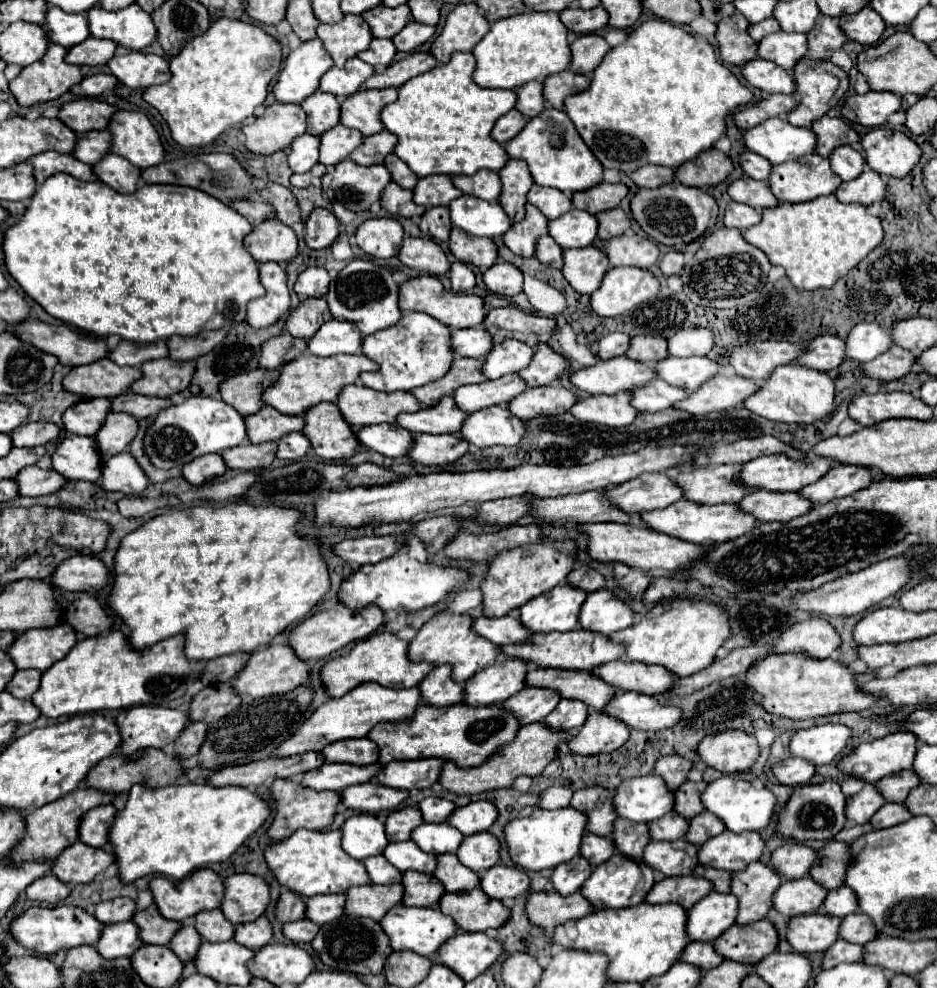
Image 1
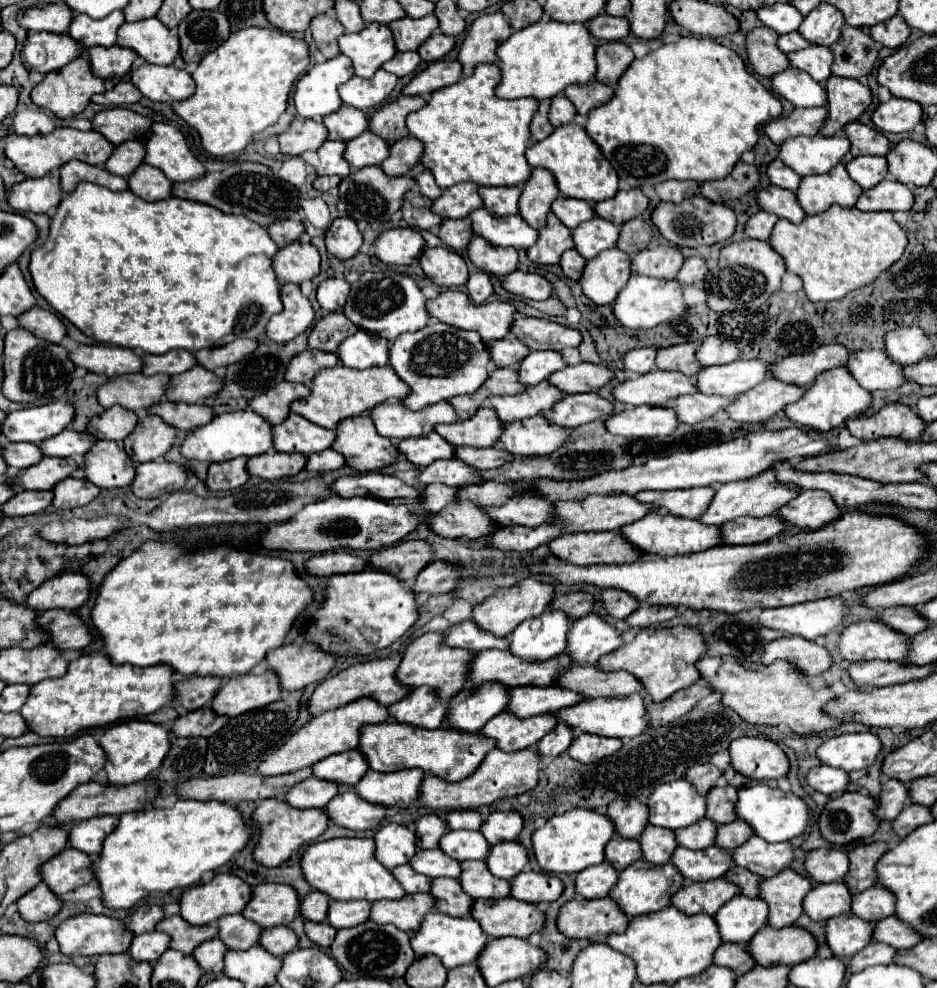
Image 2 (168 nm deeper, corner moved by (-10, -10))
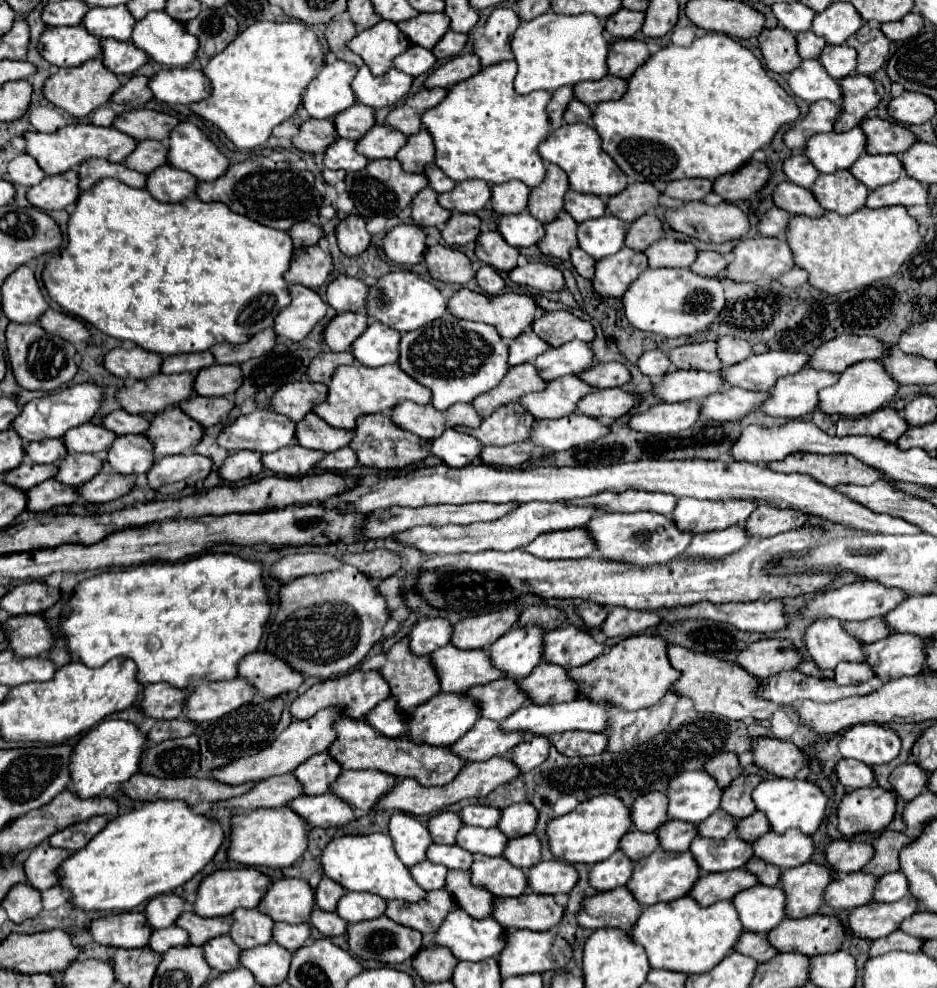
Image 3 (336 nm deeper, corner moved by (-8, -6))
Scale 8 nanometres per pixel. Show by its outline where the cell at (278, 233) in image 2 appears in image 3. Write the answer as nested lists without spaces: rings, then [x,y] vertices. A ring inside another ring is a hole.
[[[302,222],[302,224],[294,224],[290,236],[294,240],[294,248],[304,248],[304,246],[316,246],[318,240],[324,236],[324,232],[320,226],[312,222]]]

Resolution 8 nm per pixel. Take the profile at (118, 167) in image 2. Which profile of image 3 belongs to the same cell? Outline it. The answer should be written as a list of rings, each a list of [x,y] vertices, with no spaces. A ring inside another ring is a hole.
[[[154,140],[140,142],[136,146],[136,152],[132,152],[124,160],[124,164],[142,174],[150,174],[156,168],[168,164],[168,146],[164,142],[154,142]]]

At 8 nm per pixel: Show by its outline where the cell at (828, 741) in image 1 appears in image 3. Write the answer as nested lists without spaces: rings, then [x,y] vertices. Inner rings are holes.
[[[860,724],[848,728],[840,740],[840,754],[844,758],[860,760],[868,766],[886,764],[900,752],[900,736],[892,728],[878,724]]]

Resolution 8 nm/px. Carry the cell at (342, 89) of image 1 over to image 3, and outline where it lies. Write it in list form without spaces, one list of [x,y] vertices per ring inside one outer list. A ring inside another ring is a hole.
[[[362,66],[352,82],[354,94],[358,96],[358,102],[372,106],[372,108],[384,108],[394,106],[400,98],[404,98],[412,88],[412,76],[392,68],[386,76],[374,76],[370,68]]]

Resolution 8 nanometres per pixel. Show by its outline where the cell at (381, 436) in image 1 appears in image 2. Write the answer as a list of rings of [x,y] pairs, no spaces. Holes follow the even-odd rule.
[[[436,432],[418,438],[406,438],[396,444],[396,450],[420,468],[430,466],[438,458],[452,458],[454,454],[454,446],[446,444],[446,440],[440,438]]]

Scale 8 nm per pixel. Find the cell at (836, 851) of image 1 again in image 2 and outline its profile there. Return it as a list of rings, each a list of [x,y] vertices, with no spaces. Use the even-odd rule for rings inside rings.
[[[872,842],[872,844],[856,846],[848,852],[850,868],[844,876],[844,884],[848,886],[850,894],[858,894],[858,892],[864,892],[874,886],[874,882],[876,882],[874,864],[886,850],[888,850],[888,846],[884,842]]]

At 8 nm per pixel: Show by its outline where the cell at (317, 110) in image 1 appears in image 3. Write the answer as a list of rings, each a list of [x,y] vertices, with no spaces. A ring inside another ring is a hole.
[[[356,104],[354,108],[348,108],[342,116],[336,116],[334,126],[342,138],[360,140],[374,126],[374,108]]]

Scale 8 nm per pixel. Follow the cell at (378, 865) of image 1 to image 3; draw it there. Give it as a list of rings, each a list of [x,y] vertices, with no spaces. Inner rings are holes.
[[[424,862],[424,864],[416,864],[414,868],[410,868],[414,880],[418,884],[422,884],[424,890],[438,890],[438,888],[444,888],[446,886],[446,874],[448,874],[448,868],[446,866],[440,866],[440,864],[432,864],[432,862]]]

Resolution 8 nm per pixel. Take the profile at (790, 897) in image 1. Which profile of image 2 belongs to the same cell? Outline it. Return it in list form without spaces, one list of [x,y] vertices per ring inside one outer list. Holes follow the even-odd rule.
[[[844,882],[818,884],[804,898],[804,914],[814,922],[824,922],[828,918],[850,912],[850,892]]]

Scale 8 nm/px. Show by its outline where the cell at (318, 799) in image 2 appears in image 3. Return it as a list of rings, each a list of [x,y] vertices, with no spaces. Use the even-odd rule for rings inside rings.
[[[284,774],[284,776],[272,776],[266,780],[260,780],[246,794],[216,802],[214,808],[238,808],[238,810],[280,808],[300,794],[302,794],[302,786],[298,784],[298,780],[294,780],[292,774]]]

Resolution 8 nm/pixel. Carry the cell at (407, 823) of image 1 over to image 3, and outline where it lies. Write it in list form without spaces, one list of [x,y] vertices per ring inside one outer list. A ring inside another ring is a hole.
[[[440,812],[430,818],[428,828],[432,832],[434,842],[438,844],[456,844],[456,834],[462,828],[462,818],[456,812]]]

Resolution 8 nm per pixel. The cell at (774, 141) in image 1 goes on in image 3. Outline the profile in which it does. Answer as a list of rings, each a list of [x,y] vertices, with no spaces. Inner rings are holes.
[[[852,128],[844,134],[818,134],[808,140],[806,158],[822,172],[850,170],[852,164],[866,152],[866,134],[862,128]]]

